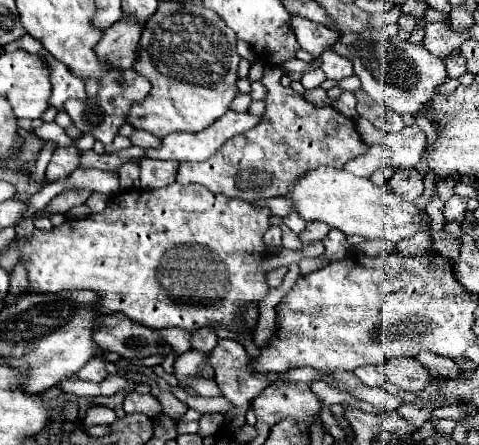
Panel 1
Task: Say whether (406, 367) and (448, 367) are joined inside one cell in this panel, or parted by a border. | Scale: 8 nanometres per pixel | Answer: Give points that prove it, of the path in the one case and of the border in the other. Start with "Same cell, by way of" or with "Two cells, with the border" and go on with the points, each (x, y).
Two cells, with the border (415, 357), (421, 363), (421, 366), (424, 366), (426, 368), (426, 371), (429, 371), (429, 374), (432, 374), (432, 377), (442, 377), (443, 380)

